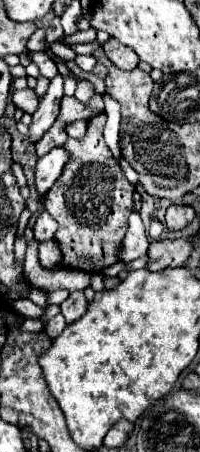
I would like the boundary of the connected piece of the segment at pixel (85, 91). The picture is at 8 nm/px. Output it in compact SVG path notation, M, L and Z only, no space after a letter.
M83 79L77 87L76 97L78 97L80 101L90 101L90 97L94 95L94 86L88 80Z

